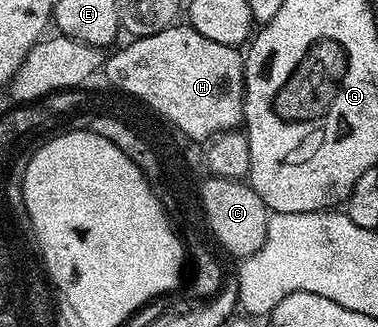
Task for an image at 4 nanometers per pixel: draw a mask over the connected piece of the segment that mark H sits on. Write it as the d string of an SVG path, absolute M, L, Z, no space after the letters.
M176 22L160 34L139 36L126 43L130 44L119 52L109 53L104 64L104 73L122 91L119 93L141 101L167 125L201 142L243 123L246 61L235 45L212 42L186 22Z

